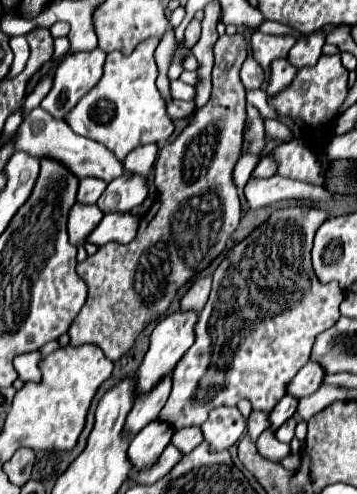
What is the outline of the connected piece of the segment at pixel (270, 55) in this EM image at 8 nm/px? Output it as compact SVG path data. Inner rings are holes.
M255 32L251 38L251 48L253 48L253 58L261 64L265 70L265 82L261 84L261 90L267 90L269 76L271 76L271 62L277 58L287 58L291 46L297 42L295 36L275 36L275 34L263 34Z

